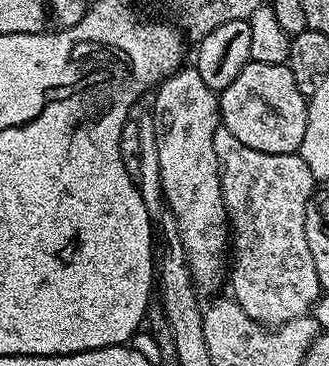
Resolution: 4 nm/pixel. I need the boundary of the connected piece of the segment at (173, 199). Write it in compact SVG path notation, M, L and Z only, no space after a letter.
M181 67L156 86L152 115L162 201L178 223L192 284L201 294L212 293L230 273L230 226L214 155L214 131L222 125L217 90L206 87L195 67Z

